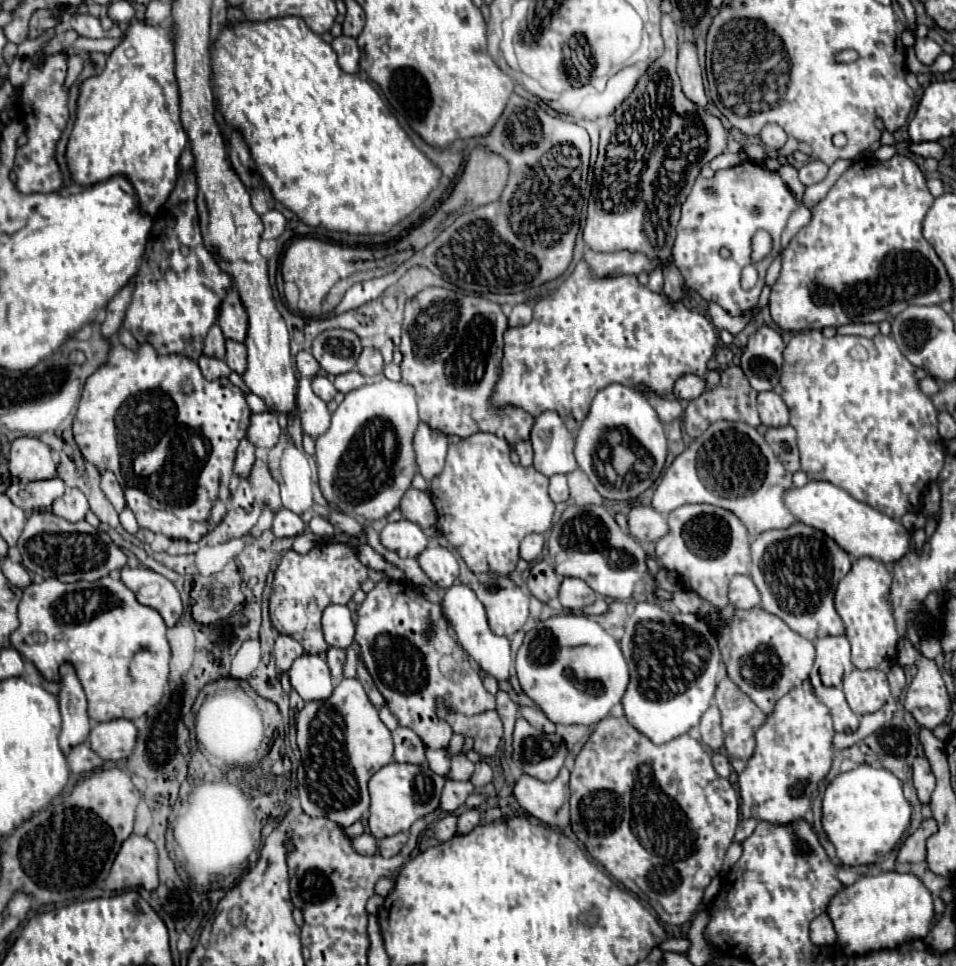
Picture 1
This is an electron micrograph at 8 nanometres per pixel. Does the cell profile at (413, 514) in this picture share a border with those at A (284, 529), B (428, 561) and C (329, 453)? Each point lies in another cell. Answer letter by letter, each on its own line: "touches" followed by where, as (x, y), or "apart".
A: apart
B: apart
C: touches (402, 496)

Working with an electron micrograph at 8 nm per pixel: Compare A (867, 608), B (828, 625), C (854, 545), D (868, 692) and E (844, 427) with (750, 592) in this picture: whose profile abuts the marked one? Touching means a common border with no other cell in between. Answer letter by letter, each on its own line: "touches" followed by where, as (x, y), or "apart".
A: apart
B: touches (757, 588)
C: apart
D: apart
E: apart

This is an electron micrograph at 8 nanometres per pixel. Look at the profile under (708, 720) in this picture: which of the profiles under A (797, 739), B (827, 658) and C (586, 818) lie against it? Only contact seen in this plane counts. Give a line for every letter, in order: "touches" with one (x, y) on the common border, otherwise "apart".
A: apart
B: apart
C: touches (704, 745)

